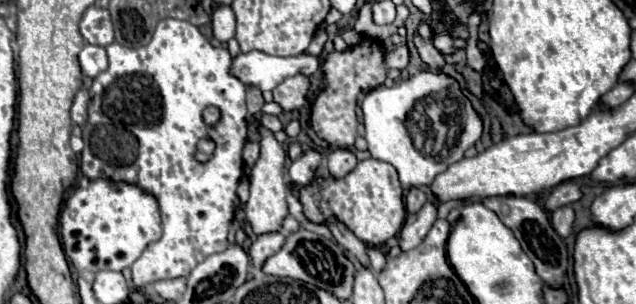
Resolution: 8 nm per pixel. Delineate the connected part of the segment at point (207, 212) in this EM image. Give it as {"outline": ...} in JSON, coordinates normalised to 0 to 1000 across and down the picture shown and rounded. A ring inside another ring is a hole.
{"outline":[[[255,63],[245,82],[239,135],[217,161],[201,161],[186,141],[167,155],[173,214],[160,234],[145,286],[142,286],[142,339],[138,339],[138,405],[129,418],[132,497],[129,497],[129,569],[142,589],[154,589],[157,576],[176,576],[176,589],[195,589],[201,602],[220,602],[230,628],[239,628],[252,668],[255,701],[255,780],[239,799],[220,852],[208,872],[208,924],[214,944],[226,944],[233,931],[252,918],[280,918],[296,911],[299,891],[318,865],[327,839],[340,826],[352,826],[358,813],[358,753],[368,720],[374,641],[368,635],[381,576],[384,523],[381,490],[387,470],[387,286],[362,247],[358,220],[365,188],[358,161],[336,155],[314,102],[296,69],[283,63]],[[321,352],[343,352],[349,365],[349,391],[343,411],[327,418],[318,391]],[[330,444],[340,470],[340,497],[327,536],[311,536],[305,523],[308,470]]]}

